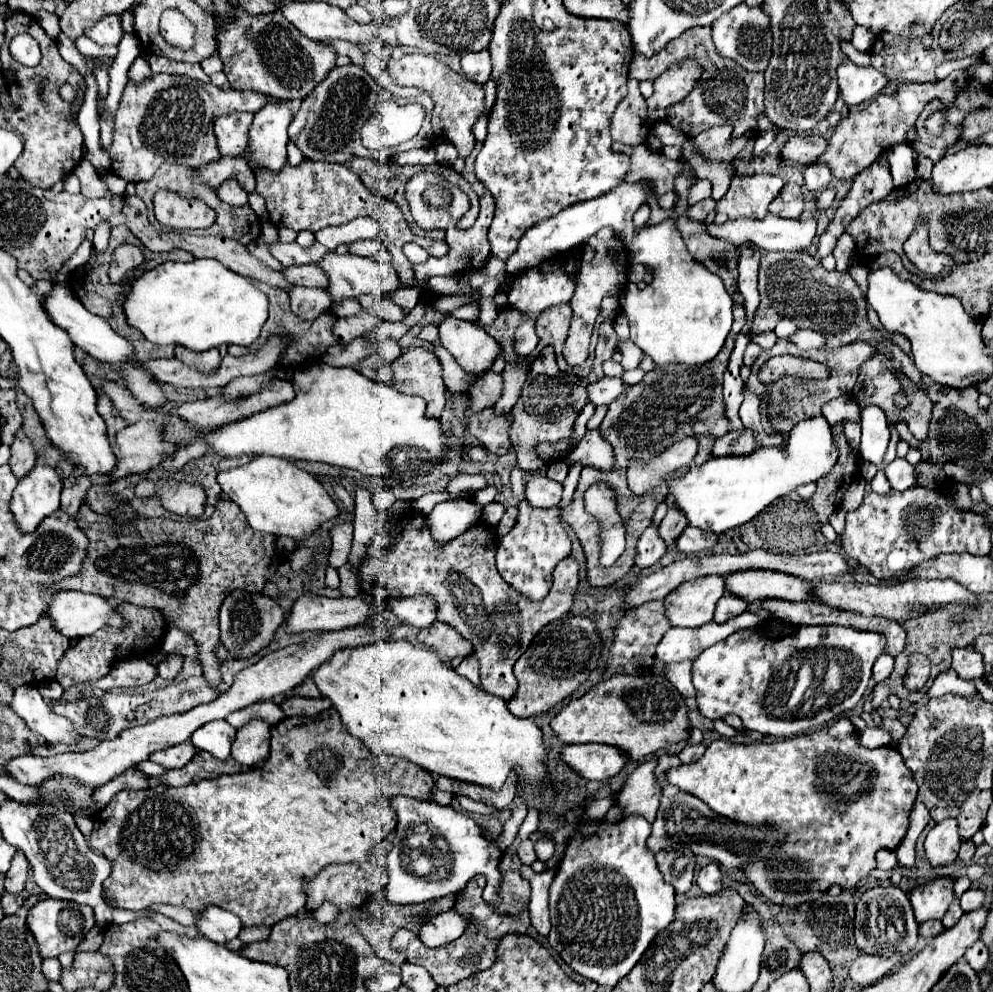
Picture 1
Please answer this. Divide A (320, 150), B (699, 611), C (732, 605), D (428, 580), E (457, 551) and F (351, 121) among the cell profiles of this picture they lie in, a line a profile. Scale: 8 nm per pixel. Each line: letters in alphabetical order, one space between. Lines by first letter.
A F
B
C
D E

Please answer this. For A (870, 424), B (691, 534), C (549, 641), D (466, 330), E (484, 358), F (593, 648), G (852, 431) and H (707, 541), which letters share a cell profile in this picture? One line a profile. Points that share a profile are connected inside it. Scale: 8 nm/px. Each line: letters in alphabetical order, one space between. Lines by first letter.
A
B H
C F
D E
G

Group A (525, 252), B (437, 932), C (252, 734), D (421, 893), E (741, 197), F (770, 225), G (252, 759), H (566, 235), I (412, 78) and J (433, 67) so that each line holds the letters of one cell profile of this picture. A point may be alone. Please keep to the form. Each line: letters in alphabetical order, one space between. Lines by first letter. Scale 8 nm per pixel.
A H
B
C G
D
E
F
I J

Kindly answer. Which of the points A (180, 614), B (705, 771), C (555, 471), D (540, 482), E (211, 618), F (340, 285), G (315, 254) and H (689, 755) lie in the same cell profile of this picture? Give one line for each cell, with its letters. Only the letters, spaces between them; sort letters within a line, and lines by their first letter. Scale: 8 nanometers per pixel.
A E
B
C
D
F
G
H

